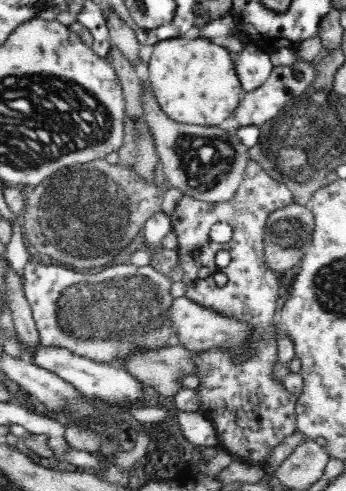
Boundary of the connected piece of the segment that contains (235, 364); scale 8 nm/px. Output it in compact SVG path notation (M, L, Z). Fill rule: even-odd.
M249 161L237 194L232 199L224 203L209 203L194 199L190 196L183 196L179 199L176 209L170 215L171 231L176 234L178 245L175 249L178 252L180 268L182 268L181 282L186 285L184 297L192 300L192 303L209 309L218 315L237 319L239 323L245 323L250 328L252 339L248 343L242 343L237 350L230 348L219 349L219 347L208 348L207 350L198 350L192 352L191 364L195 369L195 375L198 377L198 386L195 388L198 396L199 410L208 421L213 425L216 433L217 444L215 447L225 448L233 459L239 459L248 465L255 465L263 468L270 463L272 451L284 443L286 437L290 437L298 431L296 421L296 407L298 397L288 391L284 386L283 378L278 378L274 374L274 367L278 362L278 341L279 341L279 324L276 311L276 295L278 295L278 280L265 263L265 229L268 217L272 211L283 209L294 203L294 197L287 185L280 183L279 180L273 180L271 175L264 171L255 161ZM216 223L227 223L232 228L232 240L230 243L214 243L210 240L209 233L211 227ZM200 247L203 251L203 257L200 265L194 265L188 259L190 249ZM220 249L226 249L230 252L232 260L230 265L225 269L220 269L215 264L215 254ZM201 268L208 269L208 277L200 279L199 284L192 288L192 281L200 278ZM217 274L226 276L226 283L218 285L214 280Z

